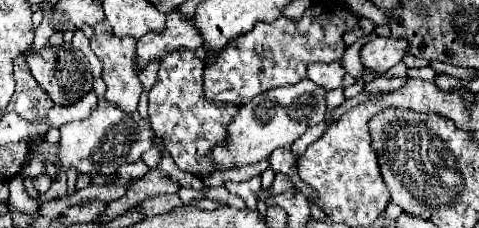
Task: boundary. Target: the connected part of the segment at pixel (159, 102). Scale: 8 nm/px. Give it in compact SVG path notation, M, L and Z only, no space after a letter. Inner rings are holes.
M174 51L168 53L160 61L160 71L154 87L148 93L148 115L152 123L152 131L162 137L164 147L170 151L172 159L180 169L190 171L198 177L206 177L216 169L208 161L208 151L226 139L226 125L238 113L238 105L228 103L212 103L204 97L202 83L204 61L198 59L194 51Z

